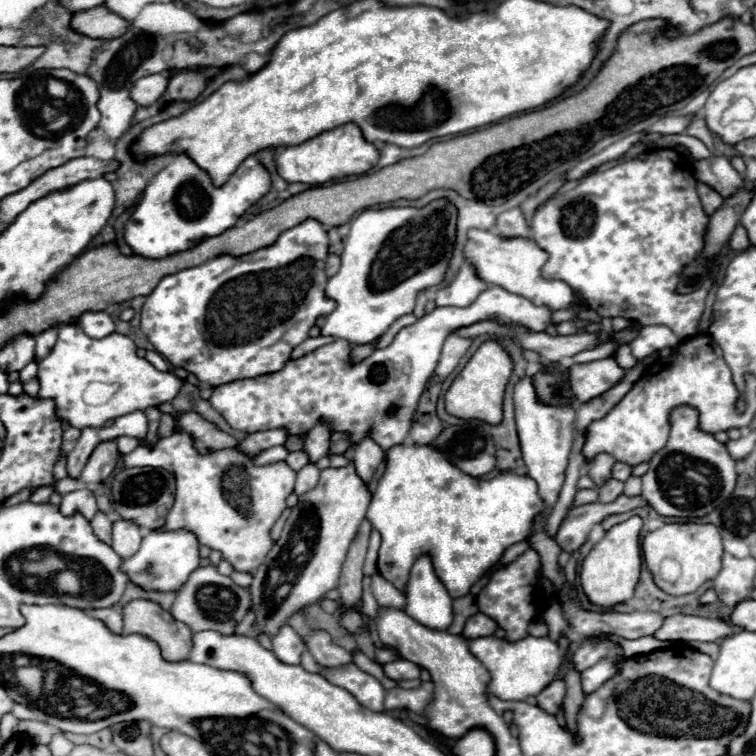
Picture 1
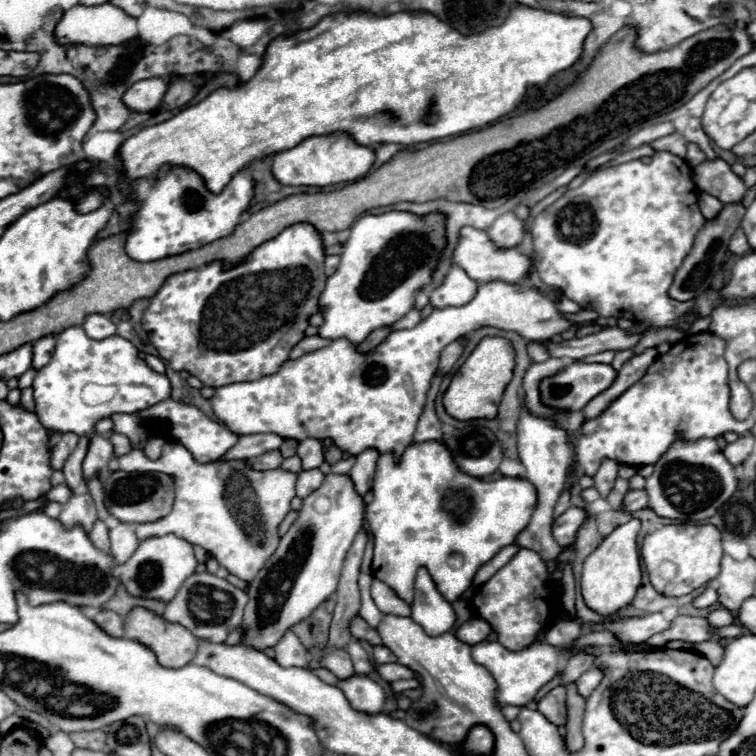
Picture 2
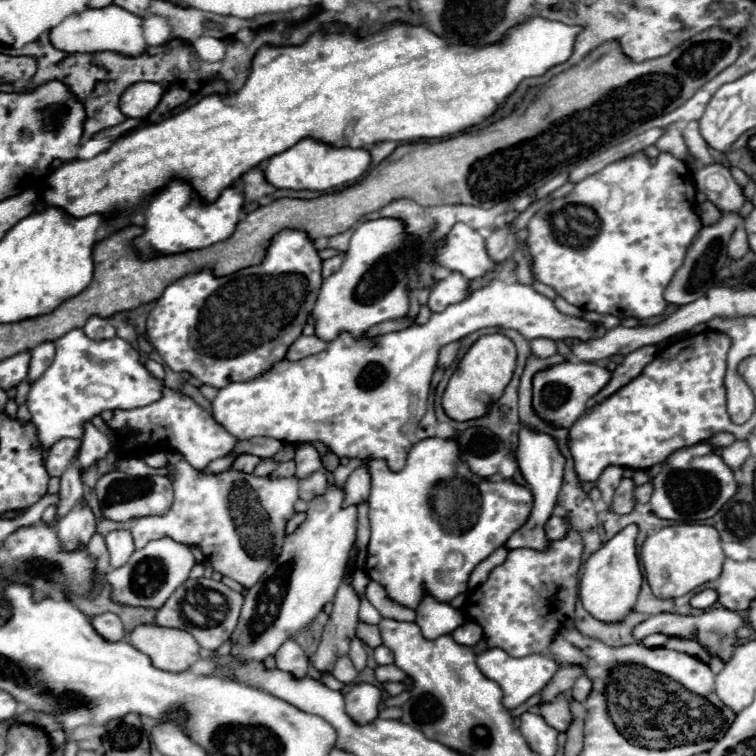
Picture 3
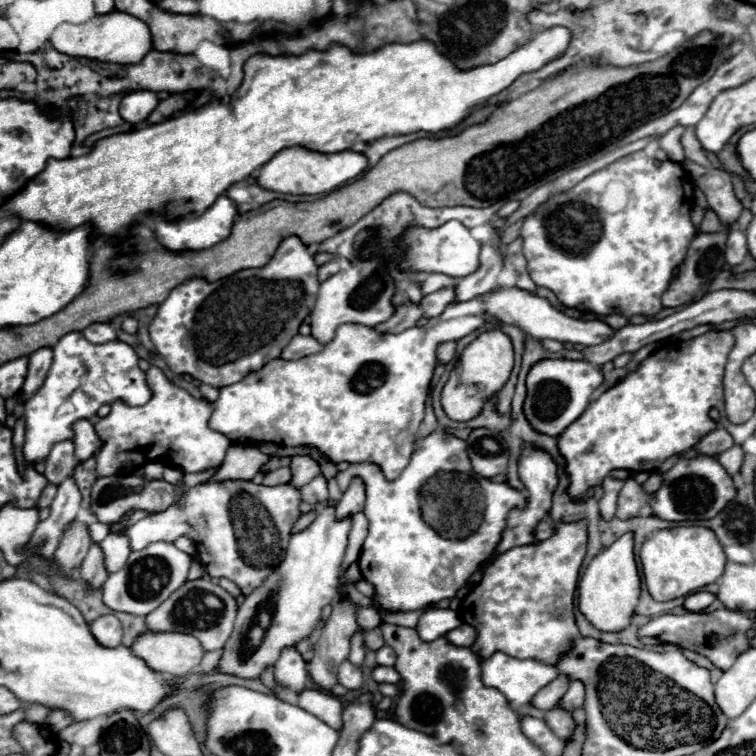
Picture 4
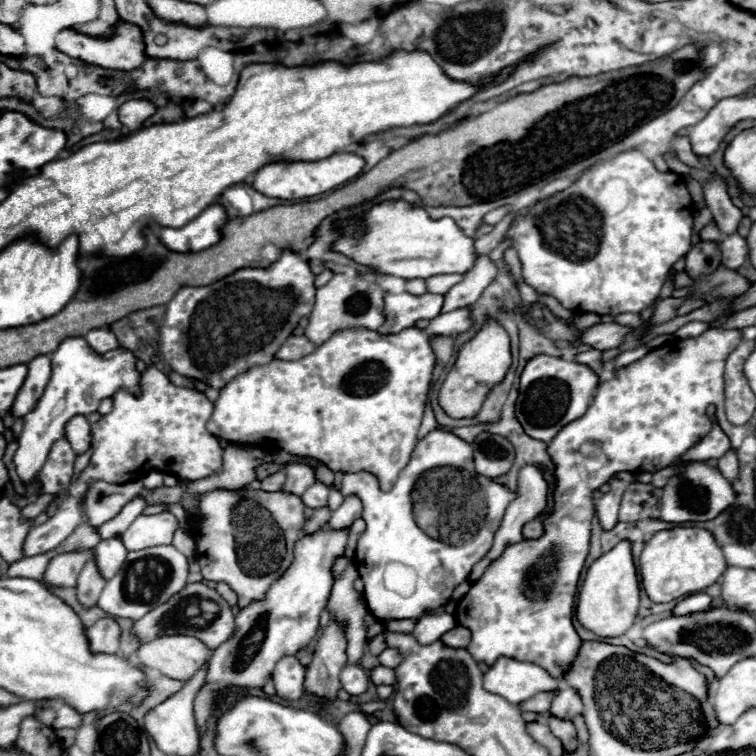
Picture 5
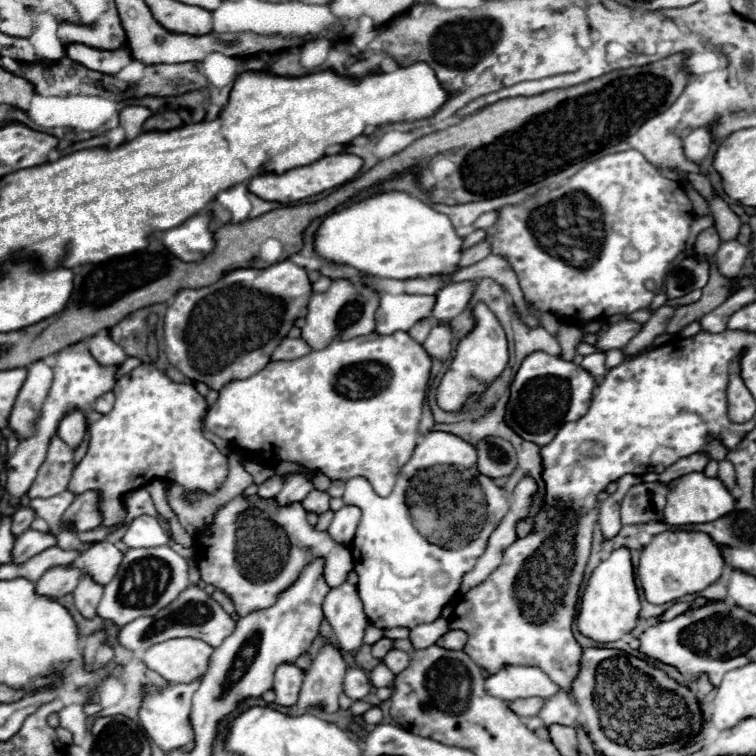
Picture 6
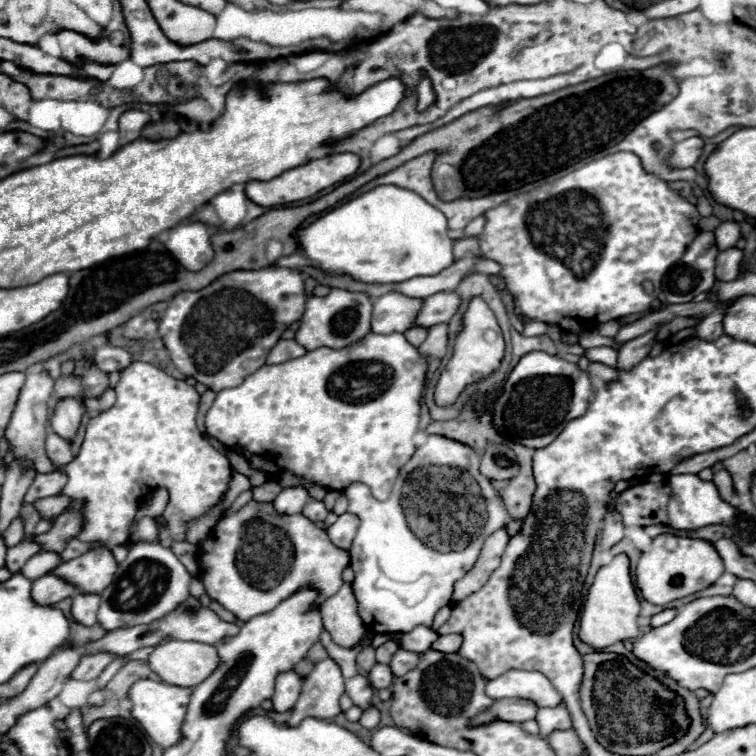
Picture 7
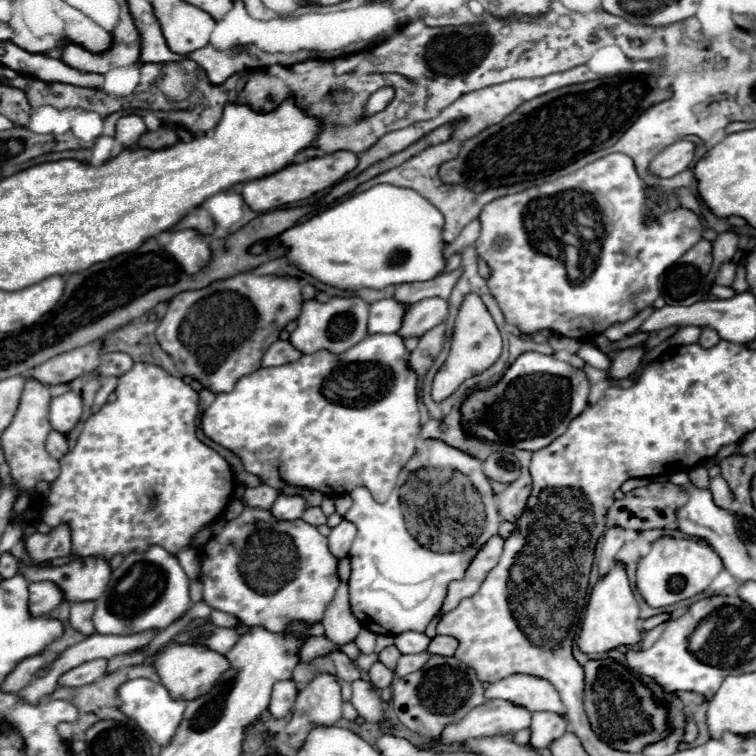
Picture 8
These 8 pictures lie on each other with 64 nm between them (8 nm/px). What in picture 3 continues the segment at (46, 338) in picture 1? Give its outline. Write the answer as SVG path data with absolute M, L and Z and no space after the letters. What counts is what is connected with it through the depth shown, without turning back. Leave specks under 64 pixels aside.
M44 342L40 346L36 346L34 350L30 350L30 370L28 370L28 382L34 384L44 372L46 368L52 364L52 356L54 356L54 344L52 342Z

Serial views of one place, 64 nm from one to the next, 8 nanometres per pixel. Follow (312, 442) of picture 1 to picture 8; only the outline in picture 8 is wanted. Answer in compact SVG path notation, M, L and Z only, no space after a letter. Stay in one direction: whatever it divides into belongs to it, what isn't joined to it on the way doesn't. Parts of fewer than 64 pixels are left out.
M280 494L278 500L276 500L276 504L272 506L270 512L272 512L272 516L274 516L276 520L288 520L288 522L292 522L292 520L302 518L304 510L306 510L306 502L304 502L304 498L300 498L300 496L286 496L286 494Z

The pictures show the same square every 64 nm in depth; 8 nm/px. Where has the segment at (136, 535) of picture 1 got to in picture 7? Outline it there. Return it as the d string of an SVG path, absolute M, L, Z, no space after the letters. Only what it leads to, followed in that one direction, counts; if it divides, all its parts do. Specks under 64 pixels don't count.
M94 548L70 562L50 570L50 574L66 580L80 594L100 594L116 572L116 562L110 550Z

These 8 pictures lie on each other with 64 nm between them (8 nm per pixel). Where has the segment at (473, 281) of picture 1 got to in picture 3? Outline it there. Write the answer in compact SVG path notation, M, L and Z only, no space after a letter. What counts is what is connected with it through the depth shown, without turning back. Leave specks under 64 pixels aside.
M450 272L430 292L428 308L432 312L442 312L446 306L460 302L466 296L468 296L468 280L464 280L464 276L456 276L456 272Z

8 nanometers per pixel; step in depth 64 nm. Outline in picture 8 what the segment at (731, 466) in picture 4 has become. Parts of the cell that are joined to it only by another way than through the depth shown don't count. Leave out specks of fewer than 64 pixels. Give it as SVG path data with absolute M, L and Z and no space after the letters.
M722 476L712 478L708 490L712 492L712 498L714 498L718 508L730 510L730 506L732 506L732 492L730 492L730 488L728 488L728 484L726 484L726 480Z

